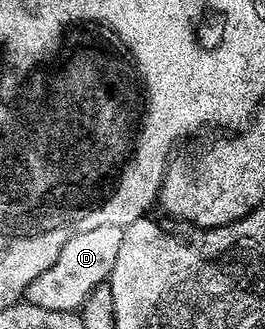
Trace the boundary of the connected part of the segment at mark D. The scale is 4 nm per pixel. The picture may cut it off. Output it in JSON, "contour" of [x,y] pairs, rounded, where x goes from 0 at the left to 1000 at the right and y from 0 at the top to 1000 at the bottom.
{"contour":[[[396,684],[302,702],[257,726],[223,784],[162,830],[136,836],[136,848],[121,848],[91,894],[94,912],[136,933],[181,933],[181,945],[272,951],[306,942],[340,888],[411,845],[438,781],[453,775],[460,702],[457,684]]]}

